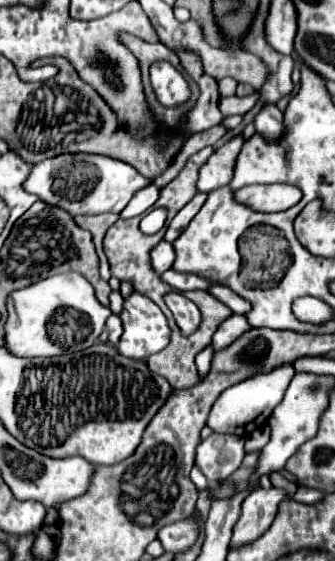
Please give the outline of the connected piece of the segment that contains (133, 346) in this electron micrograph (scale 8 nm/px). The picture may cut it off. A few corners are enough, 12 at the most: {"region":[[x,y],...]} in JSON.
{"region":[[141,293],[125,299],[117,351],[143,361],[171,343],[163,311]]}

